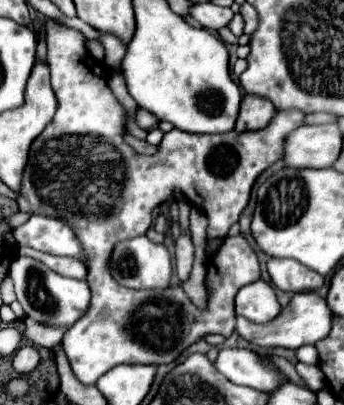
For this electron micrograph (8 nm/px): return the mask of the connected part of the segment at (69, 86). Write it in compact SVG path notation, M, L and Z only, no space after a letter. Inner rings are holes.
M54 20L44 24L46 42L48 42L48 66L52 88L58 98L58 110L52 122L44 128L44 132L32 142L28 162L22 174L22 186L18 194L18 206L24 212L46 214L52 218L62 218L78 236L82 250L88 258L88 286L92 292L92 302L88 312L66 330L62 344L64 352L70 360L70 368L74 376L82 384L96 384L100 376L120 364L172 364L176 358L202 340L208 334L224 334L230 336L236 328L236 312L234 312L234 296L236 292L260 278L260 266L252 246L246 242L242 234L234 238L226 238L220 246L220 252L208 258L208 302L206 308L196 308L192 300L186 296L182 286L170 286L162 290L132 290L116 284L116 280L108 272L108 256L116 244L116 238L132 238L132 222L152 222L152 210L171 197L175 189L186 194L186 198L200 210L204 210L208 218L208 238L224 238L228 228L238 222L238 216L246 208L250 200L250 190L254 180L276 160L282 156L282 140L288 132L302 126L304 114L290 108L278 110L274 120L258 132L224 132L224 134L192 134L178 128L172 128L164 134L158 152L152 156L136 154L124 140L124 122L126 114L114 94L106 84L106 70L100 62L88 56L84 48L82 32L58 26Z

